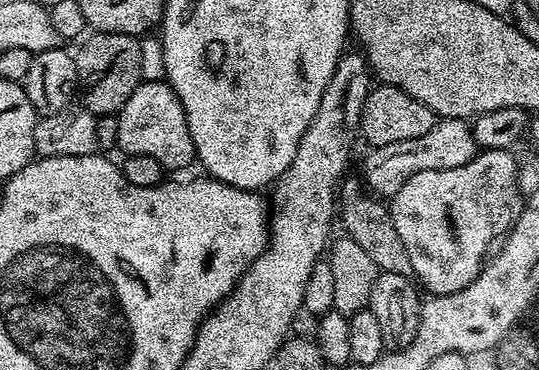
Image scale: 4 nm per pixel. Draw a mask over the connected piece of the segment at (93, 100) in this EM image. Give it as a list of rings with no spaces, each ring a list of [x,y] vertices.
[[[102,31],[89,34],[80,45],[80,48],[75,48],[74,54],[78,95],[81,100],[84,98],[84,110],[97,117],[116,115],[126,105],[130,93],[134,93],[136,86],[142,82],[140,39],[135,35]]]

